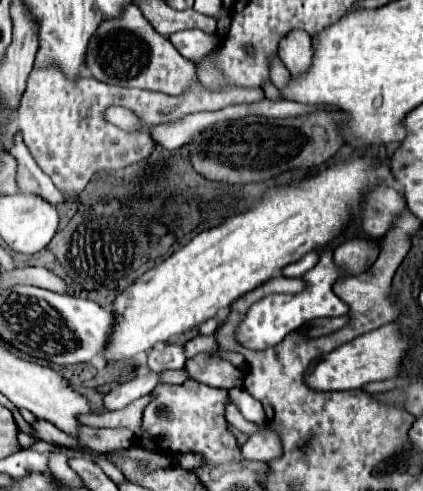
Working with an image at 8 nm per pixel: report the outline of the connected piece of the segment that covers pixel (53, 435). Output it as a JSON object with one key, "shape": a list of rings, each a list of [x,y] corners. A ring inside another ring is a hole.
{"shape":[[[37,421],[33,425],[33,429],[37,431],[37,439],[41,441],[47,441],[47,443],[53,443],[53,445],[67,445],[67,447],[77,447],[79,443],[71,437],[67,437],[63,431],[59,431],[55,425],[47,423],[47,421]]]}

